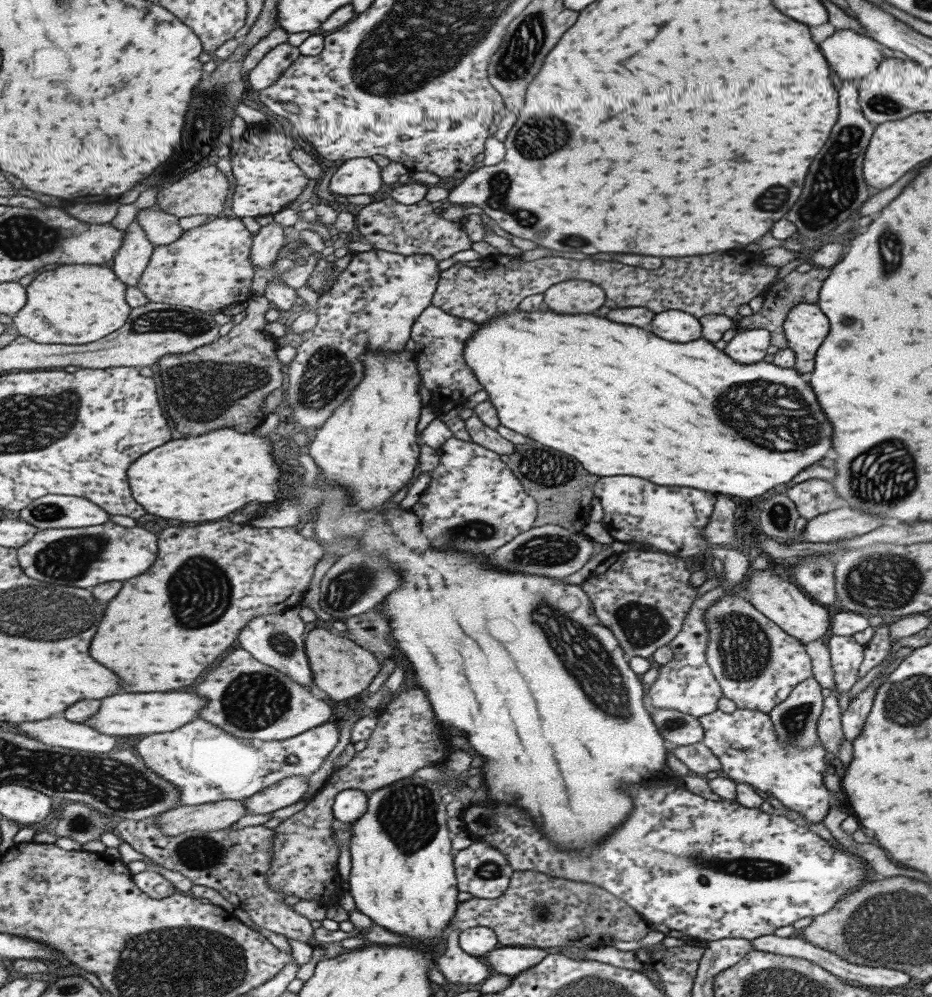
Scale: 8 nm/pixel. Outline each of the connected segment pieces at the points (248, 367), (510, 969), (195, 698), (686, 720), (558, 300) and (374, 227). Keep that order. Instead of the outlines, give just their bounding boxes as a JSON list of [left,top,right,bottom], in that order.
[[156,296,287,438],[479,947,548,976],[84,691,207,736],[649,706,703,746],[543,280,603,314],[356,197,471,261]]

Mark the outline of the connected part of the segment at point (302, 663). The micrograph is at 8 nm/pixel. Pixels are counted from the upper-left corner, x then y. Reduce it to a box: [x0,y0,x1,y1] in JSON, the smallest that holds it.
[241,604,315,690]

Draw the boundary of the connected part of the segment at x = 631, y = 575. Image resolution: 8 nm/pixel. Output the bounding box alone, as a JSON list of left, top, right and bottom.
[580,549,696,660]

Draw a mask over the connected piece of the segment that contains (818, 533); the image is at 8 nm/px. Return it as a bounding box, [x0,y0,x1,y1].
[802,506,881,542]

